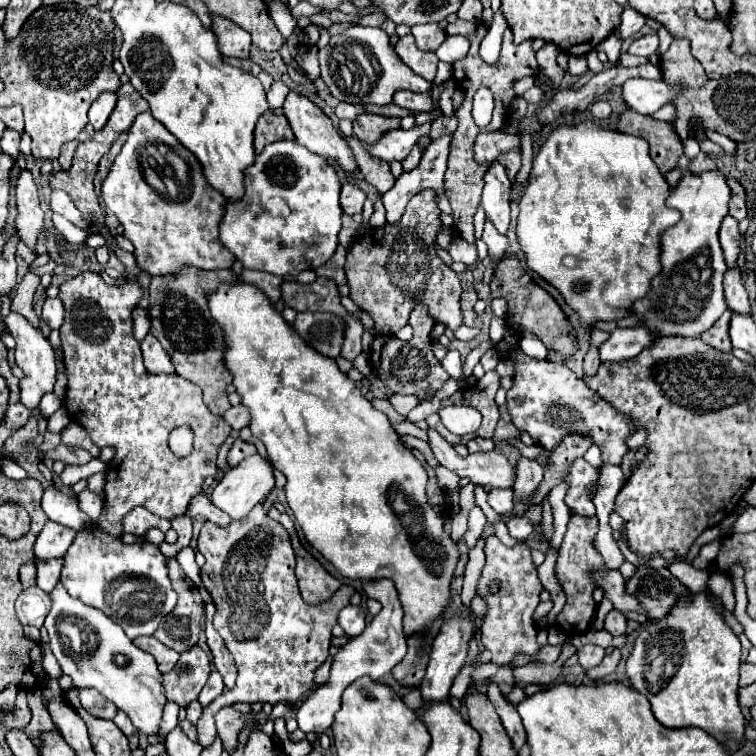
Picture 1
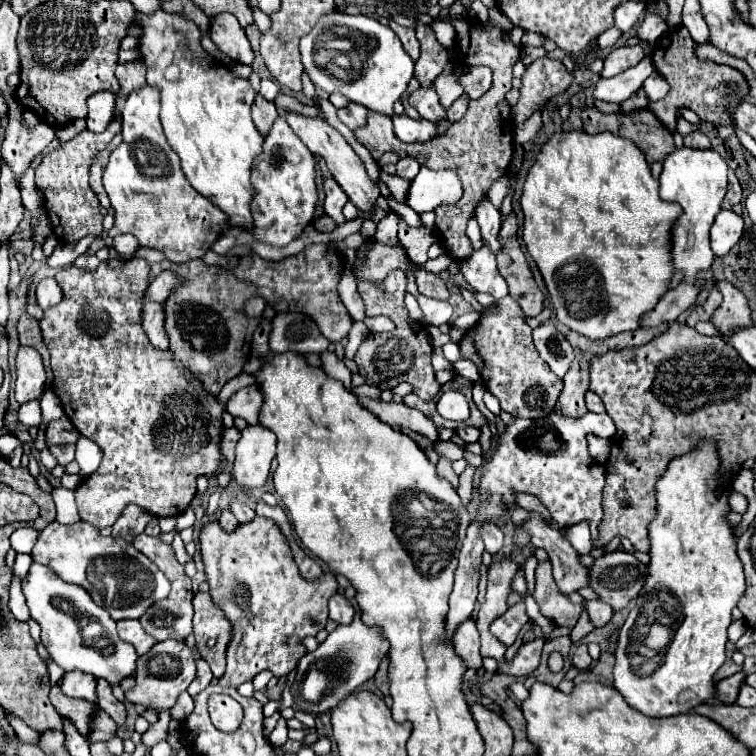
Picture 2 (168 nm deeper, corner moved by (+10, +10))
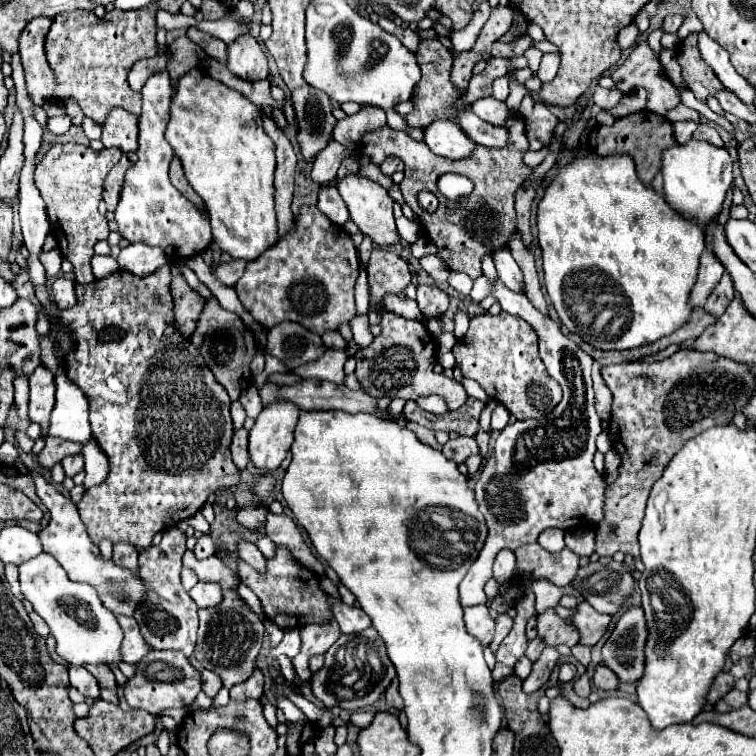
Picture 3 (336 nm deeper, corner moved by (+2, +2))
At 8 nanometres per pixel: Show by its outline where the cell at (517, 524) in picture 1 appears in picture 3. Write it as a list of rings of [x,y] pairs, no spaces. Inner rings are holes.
[[[503,549],[497,553],[495,565],[493,565],[493,577],[499,583],[505,583],[513,577],[513,569],[515,569],[515,553],[509,549]]]

